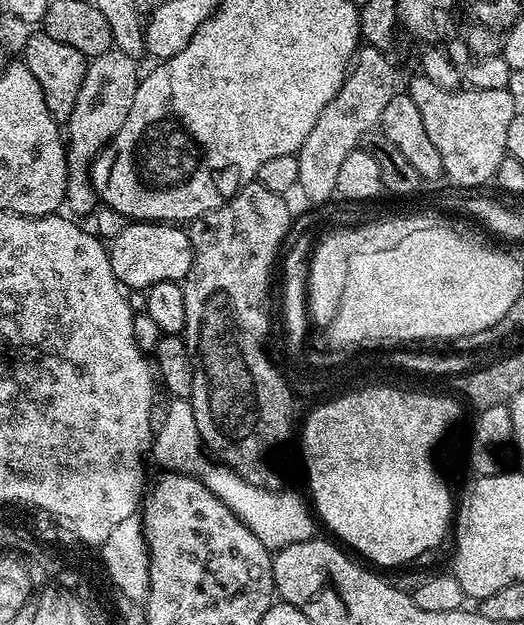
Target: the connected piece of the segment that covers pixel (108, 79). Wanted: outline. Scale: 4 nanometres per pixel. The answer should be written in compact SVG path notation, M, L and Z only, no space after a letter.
M115 47L87 62L85 79L74 102L73 113L66 120L66 152L68 154L68 182L66 183L66 209L69 214L91 214L97 208L98 198L90 176L92 160L112 140L113 135L126 123L130 106L134 104L134 91L140 86L137 60Z

